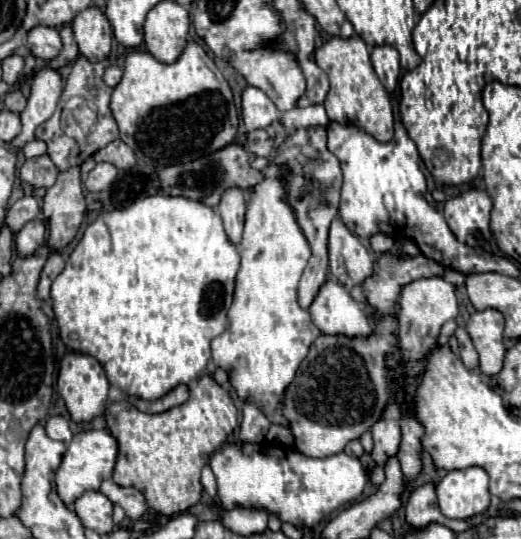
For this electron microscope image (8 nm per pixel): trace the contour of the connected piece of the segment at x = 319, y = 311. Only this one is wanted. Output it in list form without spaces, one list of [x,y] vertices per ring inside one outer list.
[[[327,279],[309,305],[309,313],[323,333],[369,335],[371,325],[361,307],[339,281]]]

